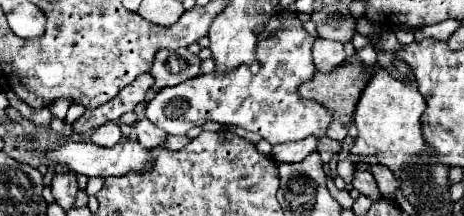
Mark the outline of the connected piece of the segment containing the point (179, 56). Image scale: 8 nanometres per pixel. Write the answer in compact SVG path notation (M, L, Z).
M178 48L178 50L160 50L154 58L154 66L152 66L152 74L154 74L154 86L152 90L158 92L166 86L176 86L180 82L186 82L190 78L196 78L200 74L200 66L202 60L188 52L186 48Z

